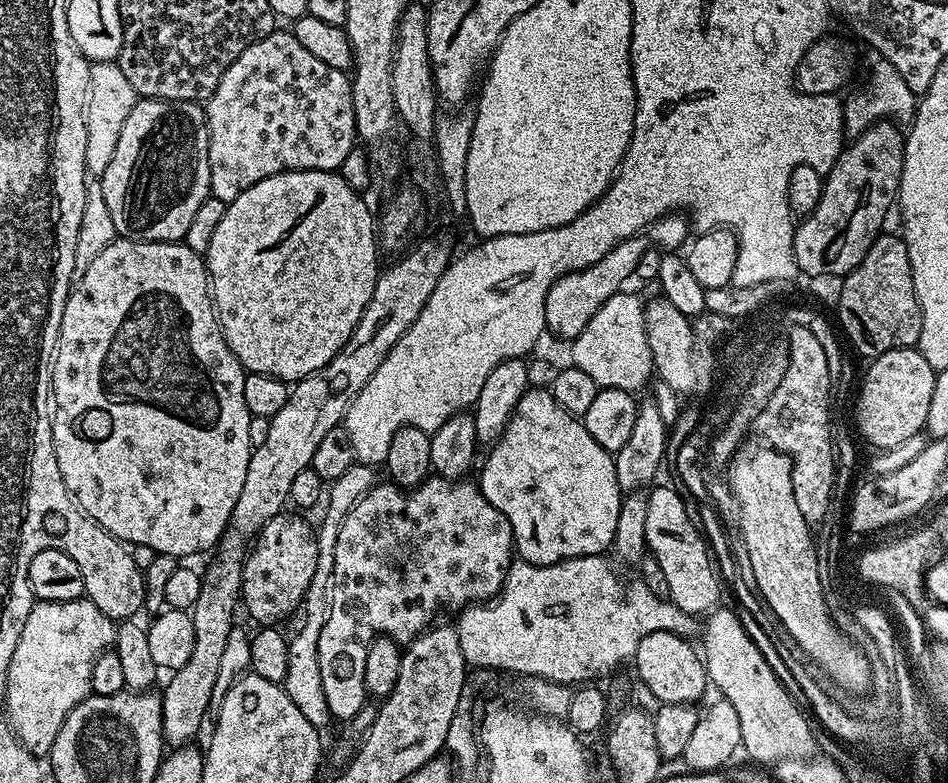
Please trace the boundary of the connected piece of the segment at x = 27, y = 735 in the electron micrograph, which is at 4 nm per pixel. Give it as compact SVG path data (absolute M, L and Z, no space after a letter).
M87 598L68 602L37 601L36 603L33 603L30 616L27 618L26 625L24 625L22 630L22 637L18 640L18 646L15 647L14 656L11 658L10 666L8 667L7 694L4 697L4 703L6 703L6 708L8 710L6 718L9 725L12 727L12 731L17 735L23 746L35 757L42 758L51 753L54 740L58 736L58 731L61 729L62 722L65 721L70 710L76 708L77 705L91 693L91 678L94 662L102 651L105 651L108 647L113 645L115 640L115 627L115 621L112 621L108 615L103 614L102 610L99 610L98 606L94 606L92 600Z

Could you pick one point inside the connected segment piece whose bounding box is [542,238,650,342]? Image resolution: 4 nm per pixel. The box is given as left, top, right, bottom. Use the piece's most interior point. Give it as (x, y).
(574, 298)

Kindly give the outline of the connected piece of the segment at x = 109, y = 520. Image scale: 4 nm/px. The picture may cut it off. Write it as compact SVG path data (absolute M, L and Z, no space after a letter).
M124 237L109 241L102 252L91 260L86 274L69 291L52 365L52 441L58 468L77 507L117 540L133 547L146 546L154 554L184 560L186 556L204 550L211 551L231 523L233 508L242 494L249 458L252 456L249 429L253 416L244 399L247 375L221 330L212 302L207 263L200 254L179 241L142 241Z

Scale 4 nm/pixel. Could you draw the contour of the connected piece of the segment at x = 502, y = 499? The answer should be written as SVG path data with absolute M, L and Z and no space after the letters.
M529 387L528 391L524 393L523 398L518 402L518 406L514 410L506 430L501 434L500 439L487 449L487 452L488 457L484 460L484 469L480 472L478 487L481 494L490 502L490 506L497 508L506 518L506 522L510 522L514 552L523 563L550 566L551 564L560 564L564 560L569 560L575 556L599 556L611 549L614 530L618 526L618 510L620 509L622 499L618 478L616 477L616 461L613 453L603 449L590 436L583 419L571 416L566 410L562 410L562 406L558 406L558 402L552 397L552 393L548 388Z

